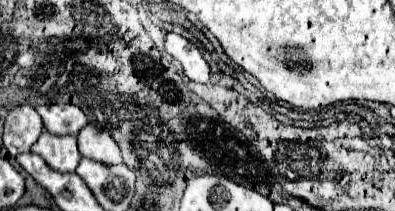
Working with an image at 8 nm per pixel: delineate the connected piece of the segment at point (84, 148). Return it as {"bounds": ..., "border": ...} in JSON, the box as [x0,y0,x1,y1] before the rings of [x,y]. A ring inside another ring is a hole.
{"bounds":[78,124,122,164],"border":[[[88,124],[86,128],[82,128],[82,132],[78,132],[78,150],[84,158],[98,160],[102,164],[122,162],[118,144],[112,140],[112,136],[106,130],[96,128],[94,124]]]}

